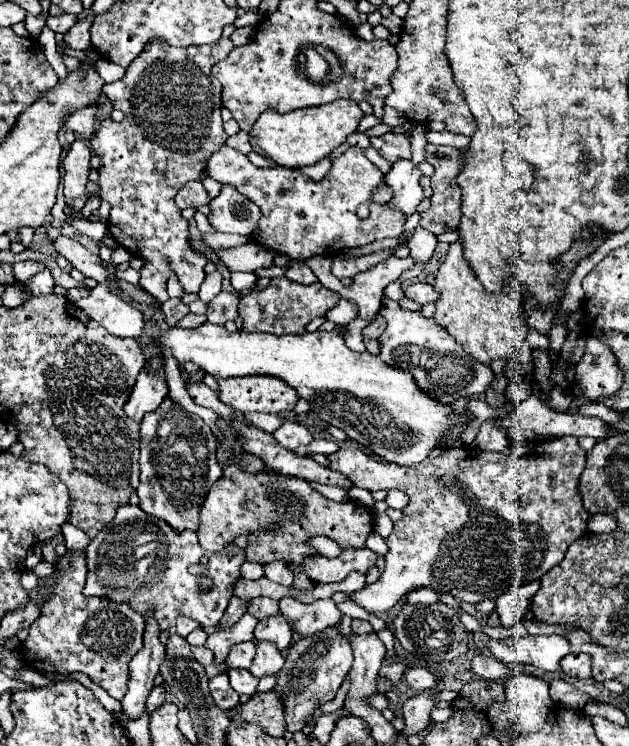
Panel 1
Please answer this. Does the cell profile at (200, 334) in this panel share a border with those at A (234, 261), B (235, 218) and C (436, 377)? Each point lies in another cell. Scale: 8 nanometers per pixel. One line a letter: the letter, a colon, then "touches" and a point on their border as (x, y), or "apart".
A: apart
B: apart
C: touches (413, 380)

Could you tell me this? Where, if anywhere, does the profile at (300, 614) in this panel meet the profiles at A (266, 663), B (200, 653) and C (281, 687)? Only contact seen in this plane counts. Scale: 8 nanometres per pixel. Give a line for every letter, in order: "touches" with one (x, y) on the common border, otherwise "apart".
A: apart
B: apart
C: touches (314, 634)

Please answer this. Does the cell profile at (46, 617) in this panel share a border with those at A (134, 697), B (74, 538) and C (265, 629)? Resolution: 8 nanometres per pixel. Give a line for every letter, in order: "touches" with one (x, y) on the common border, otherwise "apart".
A: touches (133, 657)
B: touches (76, 550)
C: apart

